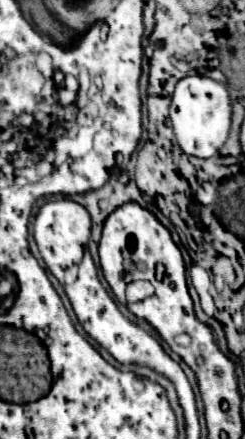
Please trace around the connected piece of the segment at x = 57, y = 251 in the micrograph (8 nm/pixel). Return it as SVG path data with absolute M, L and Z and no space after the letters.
M57 199L47 201L33 221L33 237L39 247L39 253L47 265L47 269L57 277L63 279L63 271L71 265L79 265L79 277L75 283L65 285L65 291L105 291L105 287L99 281L97 267L89 255L87 243L91 237L91 215L89 211L71 201L71 199Z

